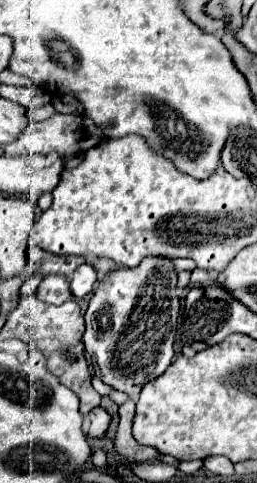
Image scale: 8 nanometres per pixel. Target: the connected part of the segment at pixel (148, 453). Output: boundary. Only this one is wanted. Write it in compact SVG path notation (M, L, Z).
M128 399L126 403L120 405L120 423L118 423L118 433L116 433L116 451L120 457L124 457L126 461L150 461L150 459L158 459L160 453L152 447L140 445L134 437L132 437L132 417L134 417L134 409L136 403L132 399Z

